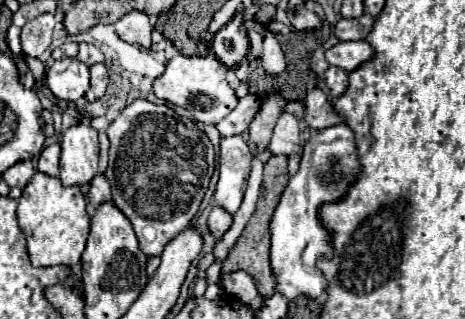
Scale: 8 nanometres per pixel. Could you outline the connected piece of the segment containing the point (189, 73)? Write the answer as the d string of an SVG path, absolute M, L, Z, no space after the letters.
M176 55L174 59L168 61L164 75L154 81L154 95L172 105L184 107L186 111L192 113L196 121L206 125L220 123L238 105L234 89L230 89L226 81L226 67L216 57Z

